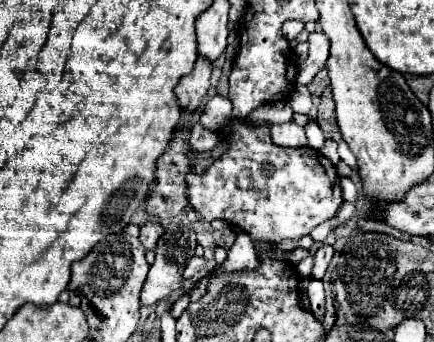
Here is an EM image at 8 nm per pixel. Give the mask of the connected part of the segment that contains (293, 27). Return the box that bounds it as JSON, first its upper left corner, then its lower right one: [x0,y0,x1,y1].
[283,21,303,41]

